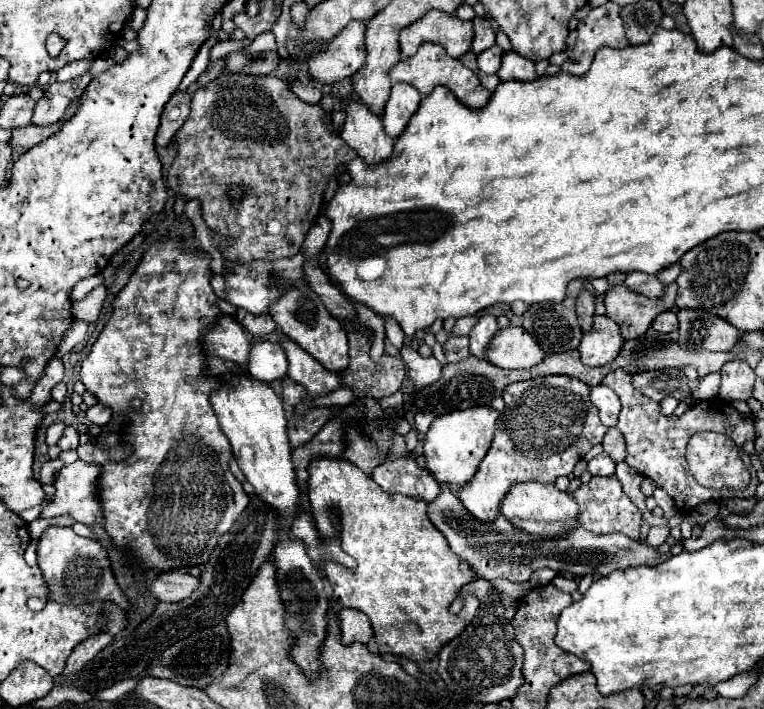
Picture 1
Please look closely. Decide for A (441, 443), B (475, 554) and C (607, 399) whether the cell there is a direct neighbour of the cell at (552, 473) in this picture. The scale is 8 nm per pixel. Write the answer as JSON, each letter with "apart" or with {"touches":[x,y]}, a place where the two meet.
{"A":{"touches":[485,455]},"B":{"touches":[471,513]},"C":{"touches":[597,410]}}

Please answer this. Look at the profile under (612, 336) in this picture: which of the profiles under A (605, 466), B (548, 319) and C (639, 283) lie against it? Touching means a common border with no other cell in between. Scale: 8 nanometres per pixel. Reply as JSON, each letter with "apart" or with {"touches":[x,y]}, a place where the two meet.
{"A":"apart","B":{"touches":[580,340]},"C":"apart"}

